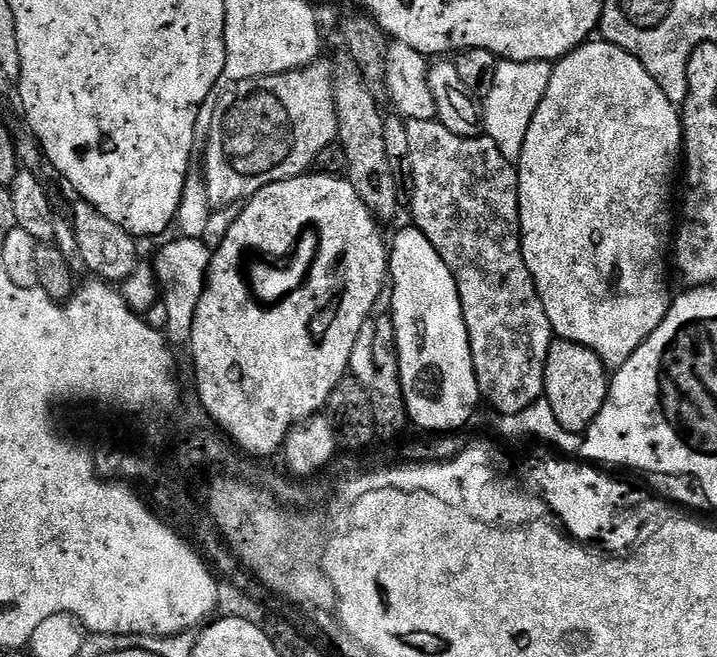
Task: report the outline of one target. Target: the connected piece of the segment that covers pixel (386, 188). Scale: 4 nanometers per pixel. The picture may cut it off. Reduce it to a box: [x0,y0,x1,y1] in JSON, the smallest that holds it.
[334,60,400,217]

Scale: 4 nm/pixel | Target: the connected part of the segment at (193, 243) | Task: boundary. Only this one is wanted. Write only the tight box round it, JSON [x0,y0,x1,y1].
[155,235,213,345]

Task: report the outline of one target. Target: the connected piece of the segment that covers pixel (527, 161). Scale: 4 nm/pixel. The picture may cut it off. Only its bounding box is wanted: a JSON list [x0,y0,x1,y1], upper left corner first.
[518,38,686,369]

